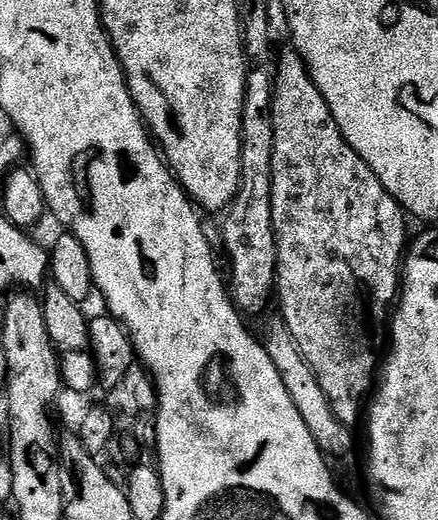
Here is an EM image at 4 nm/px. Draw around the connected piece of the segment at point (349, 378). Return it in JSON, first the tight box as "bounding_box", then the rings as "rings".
{"bounding_box":[271,48,409,428],"rings":[[[292,48],[278,53],[275,58],[275,77],[273,80],[273,163],[271,164],[273,183],[271,184],[271,216],[275,228],[277,241],[277,280],[275,283],[275,298],[281,301],[279,318],[289,329],[290,336],[298,346],[303,360],[313,369],[318,378],[319,387],[330,402],[330,410],[335,416],[350,428],[356,427],[356,422],[363,418],[363,407],[367,402],[367,395],[374,389],[375,379],[382,365],[383,351],[387,346],[387,319],[399,298],[399,291],[403,281],[403,263],[407,253],[407,239],[409,230],[405,227],[407,215],[396,200],[383,188],[379,176],[371,172],[371,168],[357,155],[355,148],[347,144],[347,140],[339,132],[335,120],[331,116],[331,108],[327,100],[323,100],[323,92],[315,84],[315,80],[305,67],[301,55]]]}

